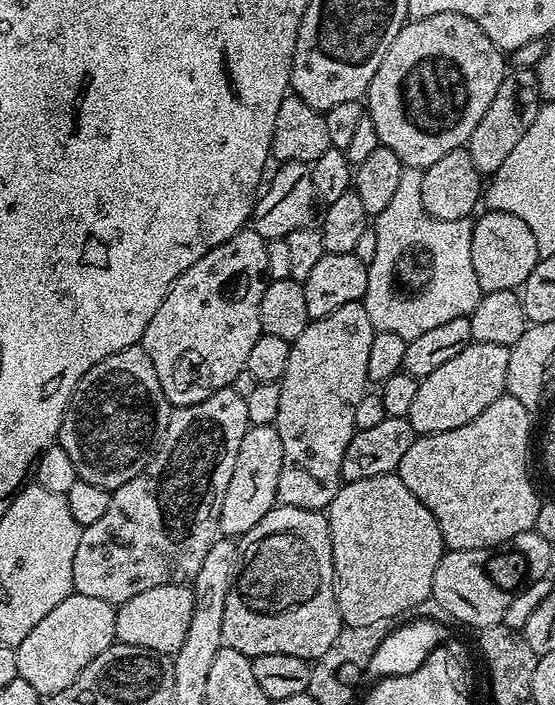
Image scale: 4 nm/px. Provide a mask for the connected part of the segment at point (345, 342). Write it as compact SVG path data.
M355 300L346 302L346 306L338 306L338 310L326 314L326 318L309 320L306 330L291 341L290 362L286 362L286 374L278 382L282 398L278 401L278 418L274 425L278 438L282 438L284 451L282 474L278 474L277 505L324 510L336 497L342 483L342 454L346 446L350 446L352 435L358 431L354 410L358 410L358 402L362 402L366 395L367 388L364 387L370 384L366 365L370 359L370 342L374 342L376 333L363 303Z

